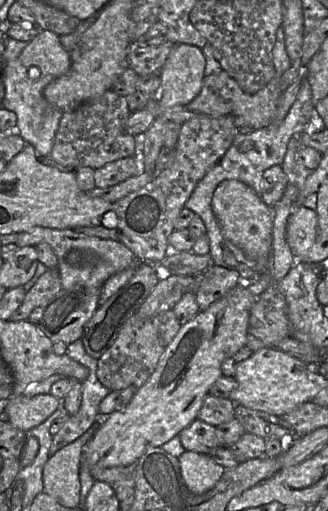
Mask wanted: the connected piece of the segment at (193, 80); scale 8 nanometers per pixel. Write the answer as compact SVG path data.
M174 45L160 71L159 105L168 108L191 102L201 90L205 63L199 47Z

